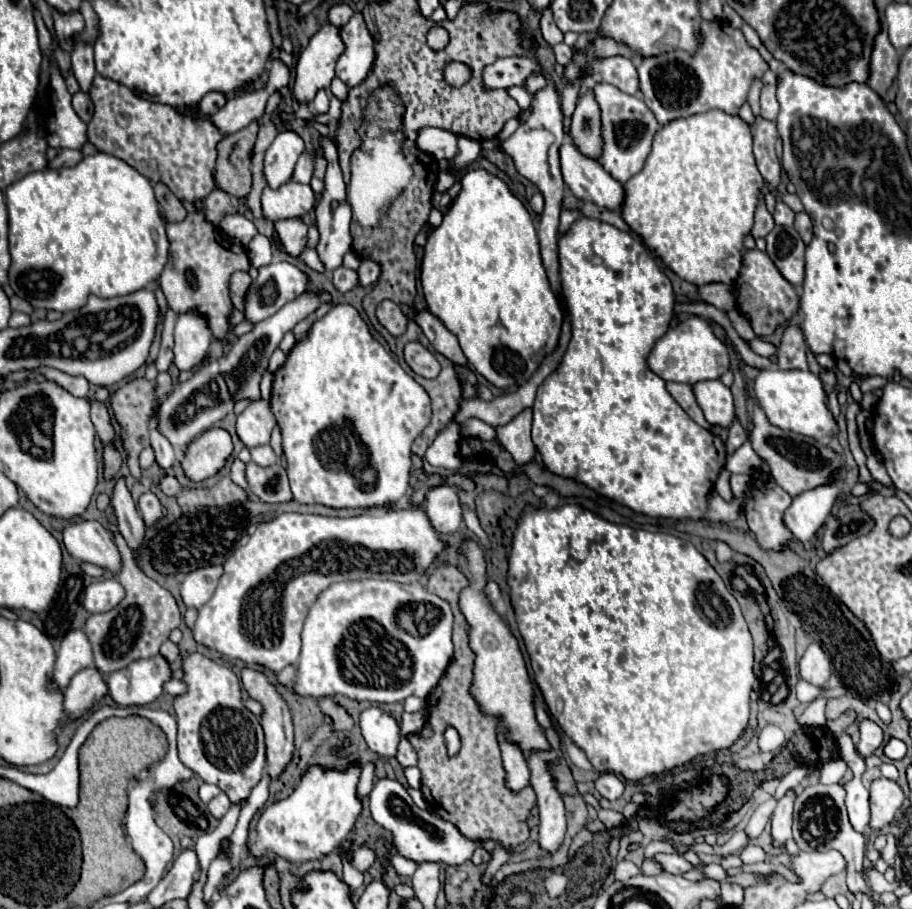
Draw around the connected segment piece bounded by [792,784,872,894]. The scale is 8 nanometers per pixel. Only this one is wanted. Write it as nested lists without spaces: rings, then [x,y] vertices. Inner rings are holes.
[[[832,784],[832,786],[808,786],[804,792],[798,794],[794,804],[794,840],[800,850],[812,852],[812,850],[838,850],[846,864],[848,864],[848,888],[852,892],[868,892],[872,890],[866,886],[862,878],[862,860],[864,860],[864,836],[854,832],[844,806],[844,786]]]

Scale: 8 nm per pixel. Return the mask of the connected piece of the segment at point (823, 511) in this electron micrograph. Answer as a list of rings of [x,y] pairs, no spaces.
[[[828,484],[808,490],[792,500],[792,506],[784,514],[784,522],[796,540],[800,542],[814,540],[816,532],[830,516],[836,494],[838,494],[838,484]]]

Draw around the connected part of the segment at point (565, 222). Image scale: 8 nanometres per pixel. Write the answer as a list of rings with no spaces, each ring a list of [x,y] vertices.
[[[562,210],[562,214],[560,214],[560,226],[558,226],[558,236],[564,236],[578,218],[580,218],[580,212]]]

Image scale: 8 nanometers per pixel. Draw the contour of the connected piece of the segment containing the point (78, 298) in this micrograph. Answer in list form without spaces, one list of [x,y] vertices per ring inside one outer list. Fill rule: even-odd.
[[[98,152],[72,168],[32,172],[6,188],[10,218],[10,286],[34,308],[70,312],[86,304],[88,294],[100,298],[124,296],[160,278],[168,262],[166,220],[156,202],[152,182],[124,160]]]

